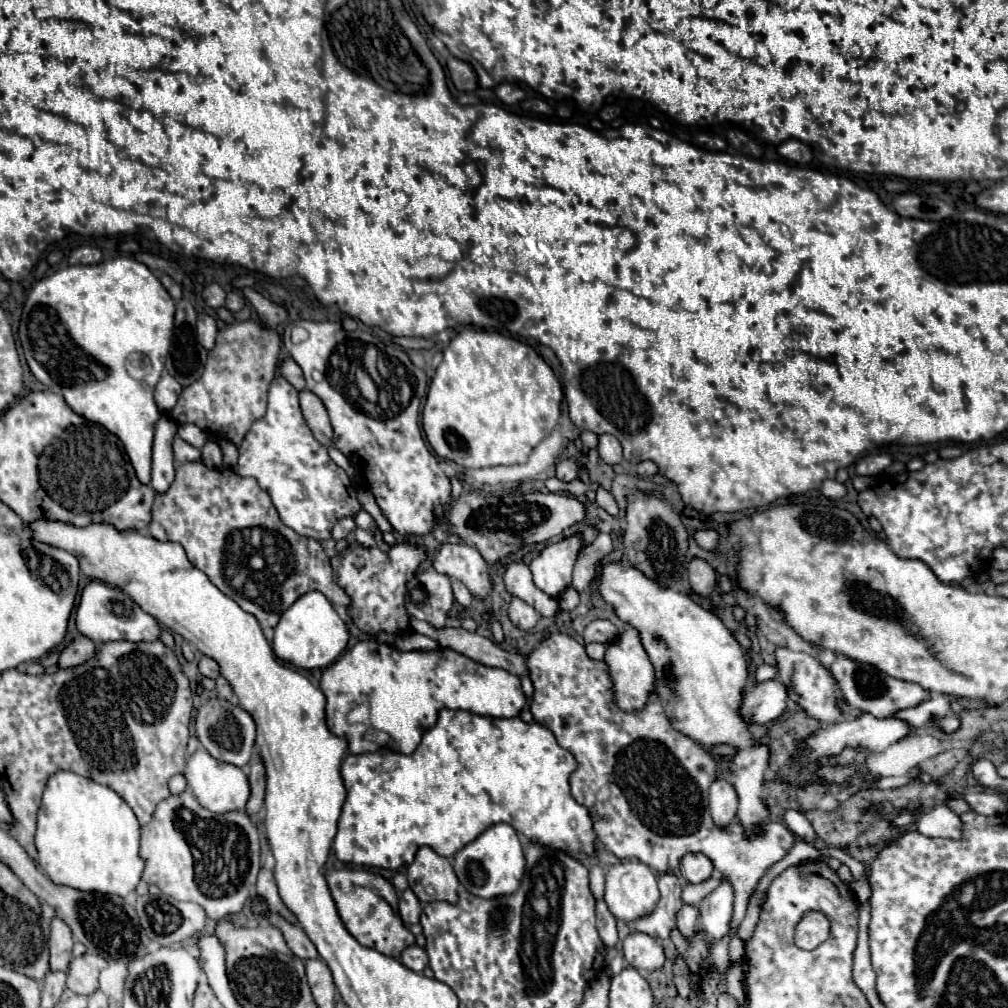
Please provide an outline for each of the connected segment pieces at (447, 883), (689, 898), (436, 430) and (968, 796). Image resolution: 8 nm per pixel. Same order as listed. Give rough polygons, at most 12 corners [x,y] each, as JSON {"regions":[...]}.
{"regions":[[[431,847],[407,867],[421,899],[457,903],[457,875]],[[713,877],[683,885],[683,903],[699,905],[703,893],[711,893],[721,879]],[[467,327],[423,431],[465,469],[527,463],[561,383],[531,345]],[[965,791],[971,811],[999,815],[1007,811],[1003,795]]]}

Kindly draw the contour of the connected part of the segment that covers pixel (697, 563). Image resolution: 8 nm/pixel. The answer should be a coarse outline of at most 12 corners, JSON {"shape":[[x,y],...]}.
{"shape":[[703,559],[689,563],[691,589],[709,597],[717,589],[715,571]]}

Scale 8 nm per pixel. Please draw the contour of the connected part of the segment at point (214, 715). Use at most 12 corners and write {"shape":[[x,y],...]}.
{"shape":[[219,697],[197,713],[201,745],[243,767],[255,747],[247,711]]}

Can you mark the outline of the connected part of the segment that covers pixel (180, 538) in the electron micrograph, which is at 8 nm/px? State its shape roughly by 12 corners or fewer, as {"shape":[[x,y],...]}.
{"shape":[[179,465],[149,535],[263,629],[309,591],[349,605],[319,541],[233,469]]}

